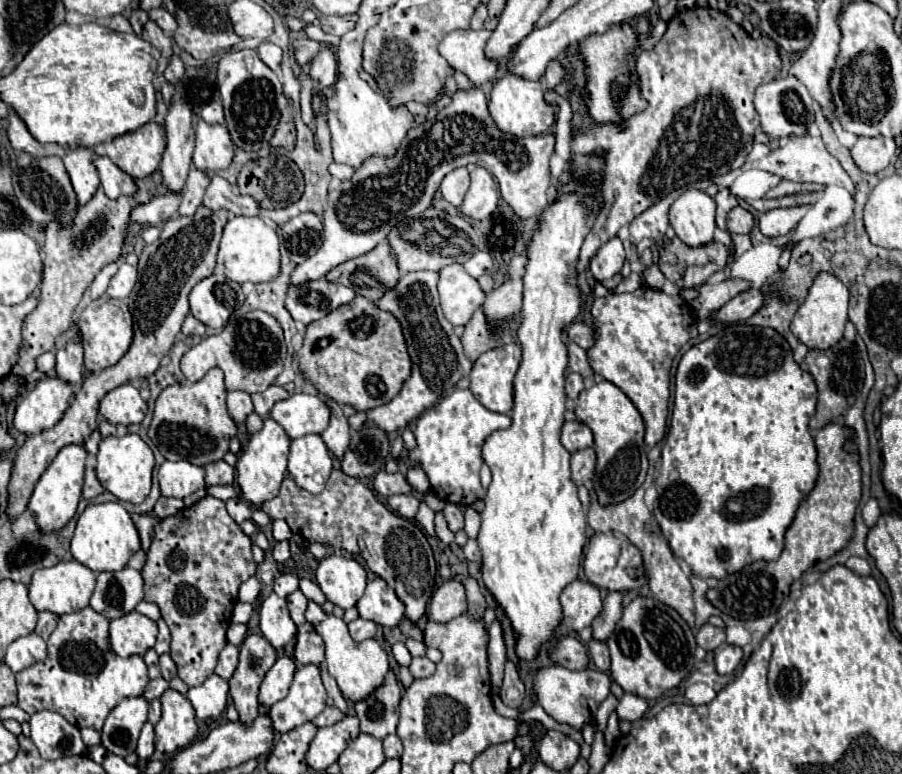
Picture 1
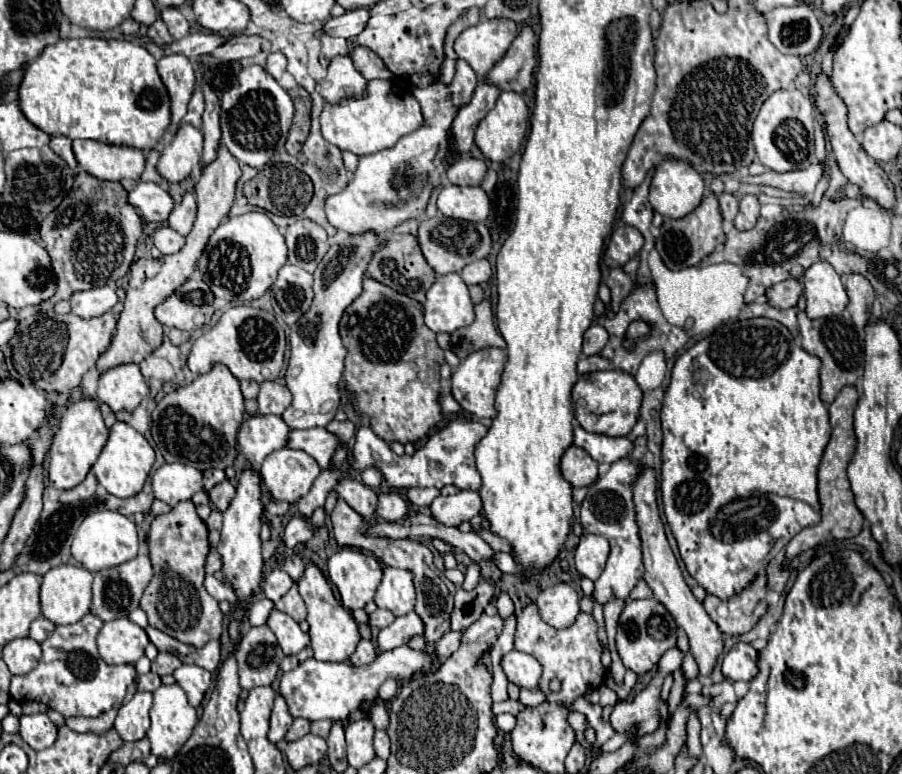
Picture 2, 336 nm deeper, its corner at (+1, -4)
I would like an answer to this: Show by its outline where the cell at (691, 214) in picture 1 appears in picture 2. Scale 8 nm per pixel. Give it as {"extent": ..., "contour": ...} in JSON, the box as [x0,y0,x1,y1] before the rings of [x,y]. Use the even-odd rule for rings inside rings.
{"extent":[650,160,704,218],"contour":[[[664,160],[650,184],[650,204],[662,216],[684,218],[698,208],[704,190],[702,176],[690,164]]]}

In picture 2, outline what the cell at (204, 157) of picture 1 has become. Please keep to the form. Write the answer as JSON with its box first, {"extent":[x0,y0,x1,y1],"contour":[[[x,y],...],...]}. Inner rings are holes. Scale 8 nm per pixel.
{"extent":[158,122,202,182],"contour":[[[184,122],[176,136],[172,138],[170,146],[162,150],[158,160],[158,172],[168,182],[180,182],[200,164],[202,156],[202,132],[188,122]]]}

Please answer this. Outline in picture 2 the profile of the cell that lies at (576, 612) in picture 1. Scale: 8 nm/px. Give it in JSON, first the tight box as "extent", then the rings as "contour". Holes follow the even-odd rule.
{"extent":[536,582,580,628],"contour":[[[564,582],[542,590],[536,604],[542,620],[554,628],[572,626],[574,618],[580,614],[580,596],[570,584]]]}

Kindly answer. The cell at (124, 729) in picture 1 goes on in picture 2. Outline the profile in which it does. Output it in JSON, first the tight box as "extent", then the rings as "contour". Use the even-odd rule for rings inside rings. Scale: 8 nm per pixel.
{"extent":[114,692,152,742],"contour":[[[136,692],[130,702],[120,706],[114,720],[114,730],[120,734],[124,742],[142,740],[146,736],[150,728],[150,708],[152,708],[150,692]]]}

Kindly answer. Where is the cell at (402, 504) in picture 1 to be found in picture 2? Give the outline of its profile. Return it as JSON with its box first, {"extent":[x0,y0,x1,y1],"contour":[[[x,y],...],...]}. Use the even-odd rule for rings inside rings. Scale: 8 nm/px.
{"extent":[376,492,408,522],"contour":[[[396,492],[380,494],[376,516],[382,518],[382,520],[386,520],[386,522],[402,522],[402,518],[408,516],[408,504]]]}

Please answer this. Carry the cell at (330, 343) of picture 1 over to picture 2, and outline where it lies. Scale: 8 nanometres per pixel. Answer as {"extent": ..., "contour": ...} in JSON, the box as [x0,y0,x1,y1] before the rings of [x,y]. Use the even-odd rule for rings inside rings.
{"extent":[340,278,444,444],"contour":[[[364,278],[362,286],[364,292],[346,308],[340,322],[342,342],[348,350],[346,368],[344,368],[346,390],[354,398],[352,406],[356,414],[364,416],[368,420],[368,426],[382,440],[386,442],[398,440],[402,444],[416,442],[442,420],[438,396],[442,394],[440,366],[444,364],[444,352],[436,344],[436,334],[424,324],[422,304],[394,292],[388,286],[382,286],[372,278]]]}

